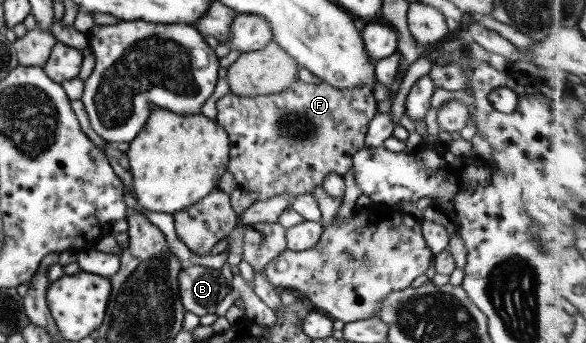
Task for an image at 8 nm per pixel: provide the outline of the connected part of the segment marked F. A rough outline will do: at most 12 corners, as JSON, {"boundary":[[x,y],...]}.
{"boundary":[[298,78],[216,101],[227,172],[258,201],[344,177],[371,86]]}

